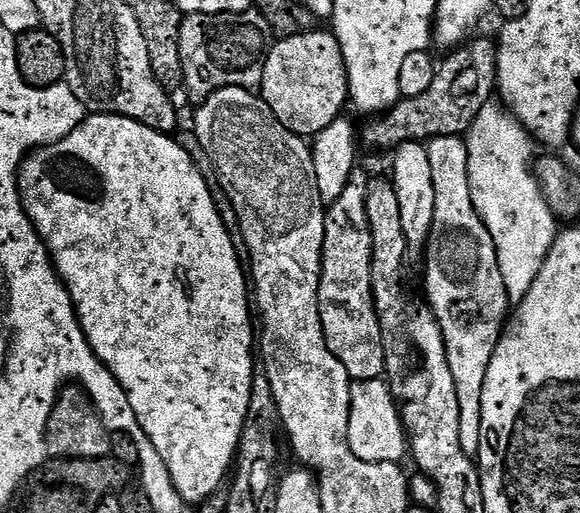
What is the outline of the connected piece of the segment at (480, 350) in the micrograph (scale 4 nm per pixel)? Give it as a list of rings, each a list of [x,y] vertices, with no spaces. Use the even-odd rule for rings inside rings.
[[[439,136],[427,141],[426,147],[434,177],[434,222],[426,245],[424,292],[428,295],[426,303],[444,335],[450,374],[454,374],[458,390],[462,450],[476,458],[480,455],[482,438],[482,390],[486,370],[490,358],[494,358],[510,308],[508,296],[502,290],[488,292],[485,296],[476,293],[480,288],[480,276],[476,271],[480,268],[482,275],[493,275],[498,254],[494,238],[490,238],[490,230],[486,230],[484,219],[474,210],[470,198],[467,143],[458,136]]]

